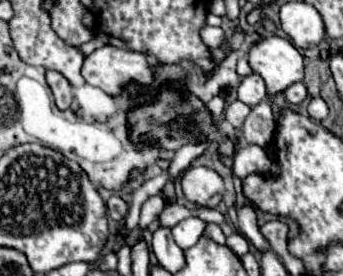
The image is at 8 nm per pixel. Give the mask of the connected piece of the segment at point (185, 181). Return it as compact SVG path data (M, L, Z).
M190 167L182 177L182 191L200 207L216 207L224 195L224 181L212 167Z

